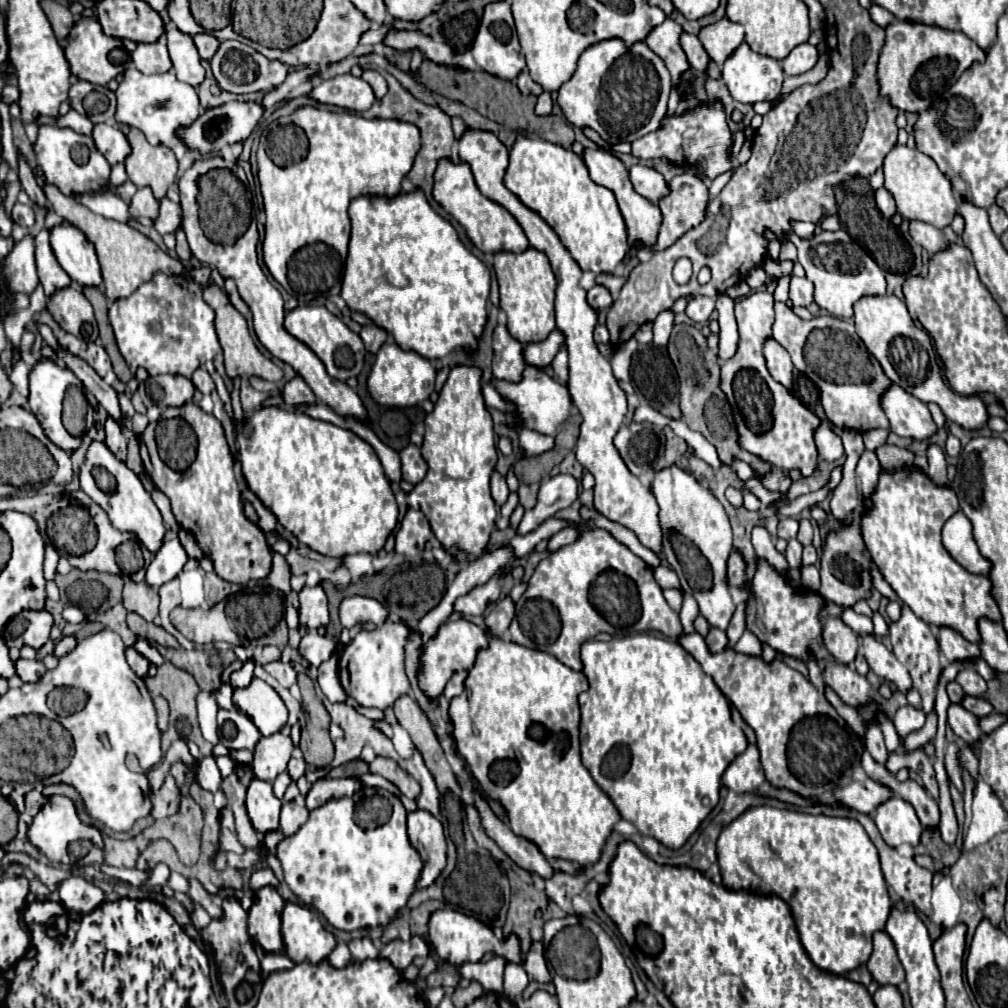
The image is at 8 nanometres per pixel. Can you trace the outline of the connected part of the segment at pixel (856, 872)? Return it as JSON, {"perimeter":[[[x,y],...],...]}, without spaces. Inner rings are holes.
{"perimeter":[[[754,806],[732,820],[718,836],[718,864],[722,884],[726,888],[754,888],[756,894],[782,898],[796,920],[800,942],[810,960],[826,972],[844,976],[870,958],[872,934],[884,928],[890,914],[890,896],[886,890],[876,846],[868,840],[864,828],[852,818],[836,818],[824,814],[802,814],[788,808]],[[834,910],[840,912],[838,926],[834,924]]]}

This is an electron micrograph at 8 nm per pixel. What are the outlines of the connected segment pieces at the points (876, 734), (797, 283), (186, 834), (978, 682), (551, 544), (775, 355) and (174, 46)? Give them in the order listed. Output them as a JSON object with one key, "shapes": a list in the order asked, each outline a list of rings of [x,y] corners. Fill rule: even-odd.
{"shapes":[[[[870,720],[868,728],[866,728],[866,748],[872,754],[872,758],[876,762],[880,762],[880,764],[884,764],[884,760],[888,758],[888,750],[884,746],[882,730],[880,730],[880,726],[874,720]]],[[[792,276],[790,282],[790,300],[794,306],[810,306],[814,302],[814,288],[808,278]]],[[[190,778],[185,779],[183,786],[180,788],[182,795],[182,805],[179,811],[170,816],[156,820],[150,826],[150,842],[158,838],[170,838],[174,844],[180,860],[184,864],[194,864],[200,856],[200,832],[202,832],[202,812],[198,804],[189,794]]],[[[972,668],[962,670],[962,672],[956,676],[956,682],[958,682],[958,684],[964,688],[964,692],[970,694],[970,696],[982,696],[982,694],[988,690],[986,680],[984,680],[976,670],[972,670]]],[[[564,528],[564,530],[560,530],[558,534],[550,536],[546,550],[548,550],[548,552],[556,552],[558,548],[562,548],[562,546],[566,546],[566,544],[572,544],[576,538],[578,538],[578,530],[576,530],[576,528]]],[[[772,336],[764,340],[762,352],[764,352],[764,358],[766,358],[766,364],[768,364],[768,370],[770,370],[772,378],[778,380],[780,384],[784,384],[790,392],[794,392],[792,390],[794,364],[790,360],[790,354]]],[[[168,24],[166,36],[168,36],[168,52],[174,64],[176,78],[192,86],[198,86],[204,80],[204,68],[200,64],[200,56],[194,46],[194,40],[188,34],[180,32],[174,24]]]]}

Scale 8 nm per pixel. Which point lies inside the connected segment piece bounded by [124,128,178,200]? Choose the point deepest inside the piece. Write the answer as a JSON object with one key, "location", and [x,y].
{"location":[155,166]}

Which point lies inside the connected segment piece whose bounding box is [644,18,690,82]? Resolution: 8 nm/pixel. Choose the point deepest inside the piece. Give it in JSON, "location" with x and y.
{"location":[663,40]}

